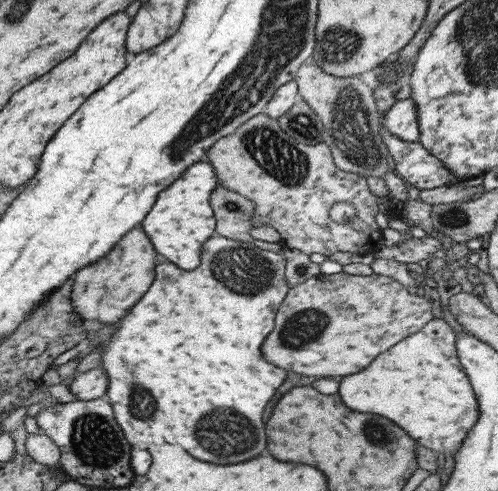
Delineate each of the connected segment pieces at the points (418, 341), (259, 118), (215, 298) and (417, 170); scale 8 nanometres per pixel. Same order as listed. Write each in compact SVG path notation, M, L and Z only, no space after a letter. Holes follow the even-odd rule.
M432 317L430 322L414 334L409 334L400 340L396 346L380 354L368 368L364 368L358 374L346 376L340 382L340 396L344 404L356 412L370 412L370 414L380 414L400 428L408 432L418 444L445 454L452 458L457 454L458 449L466 440L470 428L478 420L478 401L472 394L468 376L464 374L462 366L456 362L456 334L450 328L450 324L443 319Z
M262 113L243 122L234 134L219 138L207 150L207 156L224 188L254 201L256 213L252 219L253 227L274 227L280 233L281 243L286 248L296 249L307 255L324 254L327 258L334 252L368 254L383 248L381 230L375 221L376 214L380 212L380 206L377 204L379 197L368 189L366 177L338 168L331 148L324 141L314 145L302 144L288 136L280 128L277 119ZM337 202L349 202L354 205L357 211L351 220L336 223L330 219L328 210Z
M218 234L212 235L208 242L204 242L202 246L202 254L200 254L200 266L196 270L180 270L178 266L164 262L156 266L156 280L150 286L150 290L144 294L144 298L120 320L114 324L114 334L110 340L100 342L101 348L101 367L105 370L108 377L109 385L104 397L113 406L114 416L117 423L121 426L125 437L131 446L131 467L136 475L143 475L148 472L150 464L152 464L151 454L148 454L148 444L154 443L161 445L162 442L174 444L180 442L180 446L192 454L198 460L204 462L214 462L214 464L238 464L244 460L250 460L258 454L262 454L262 450L266 450L266 432L264 432L264 408L270 402L270 398L274 396L274 392L278 390L278 386L286 380L286 370L270 366L268 362L262 360L260 354L260 346L266 338L266 334L270 334L270 330L274 328L274 312L280 308L281 302L286 298L289 292L288 283L285 278L286 259L283 255L268 250L262 250L252 242L242 242L231 238L226 238Z
M386 128L381 137L394 160L396 173L408 186L424 190L455 180L455 176L422 143L402 140Z

